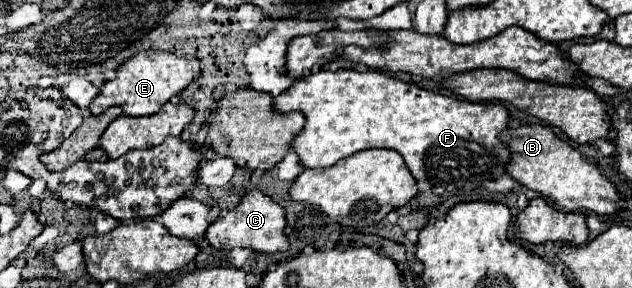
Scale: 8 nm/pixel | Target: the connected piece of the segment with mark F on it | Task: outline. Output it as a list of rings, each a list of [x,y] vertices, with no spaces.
[[[320,69],[300,81],[274,99],[276,111],[302,111],[306,115],[306,127],[292,141],[292,151],[298,153],[304,167],[332,167],[336,161],[366,149],[394,149],[398,151],[416,181],[428,181],[432,187],[454,185],[460,201],[488,201],[486,181],[494,181],[504,175],[510,163],[510,147],[500,141],[500,133],[510,129],[510,113],[502,103],[476,103],[458,97],[446,97],[416,83],[388,77],[382,71],[356,71]]]

